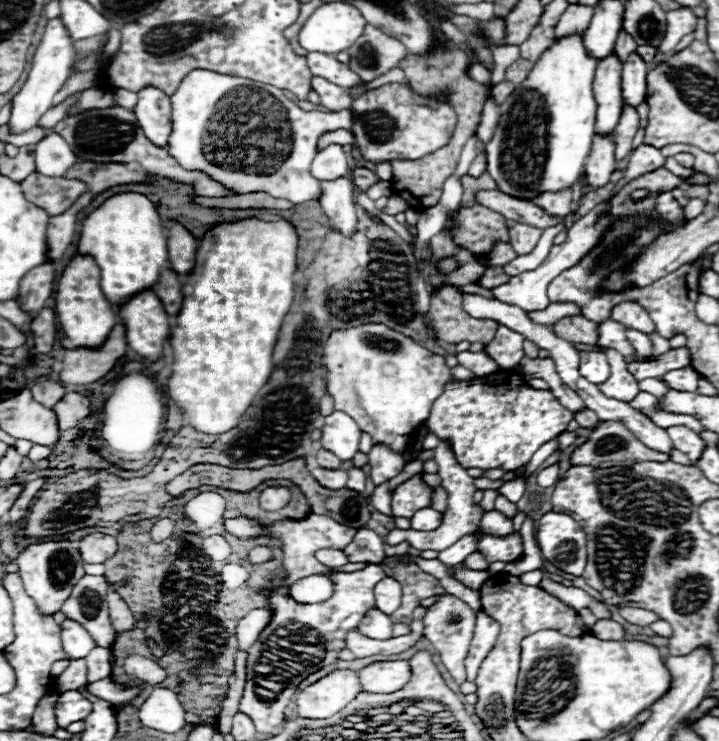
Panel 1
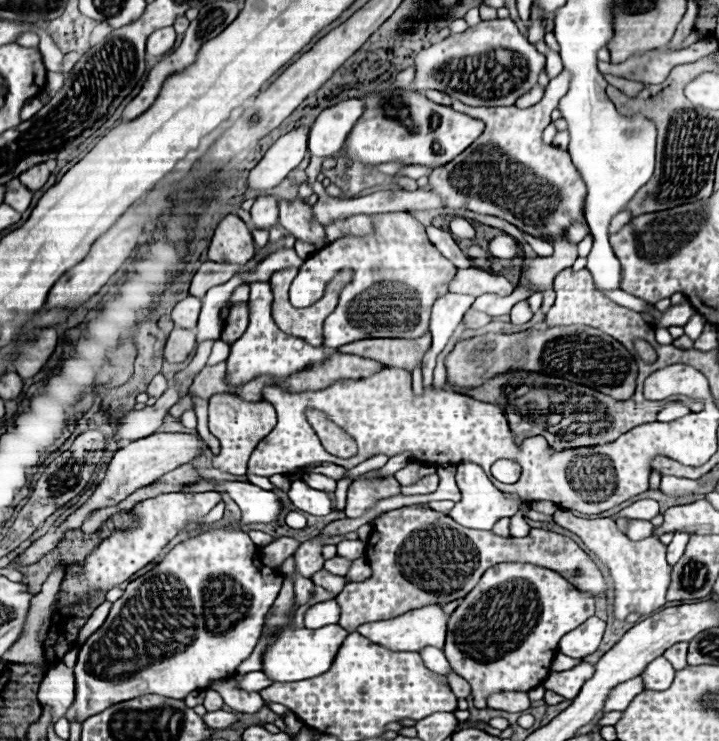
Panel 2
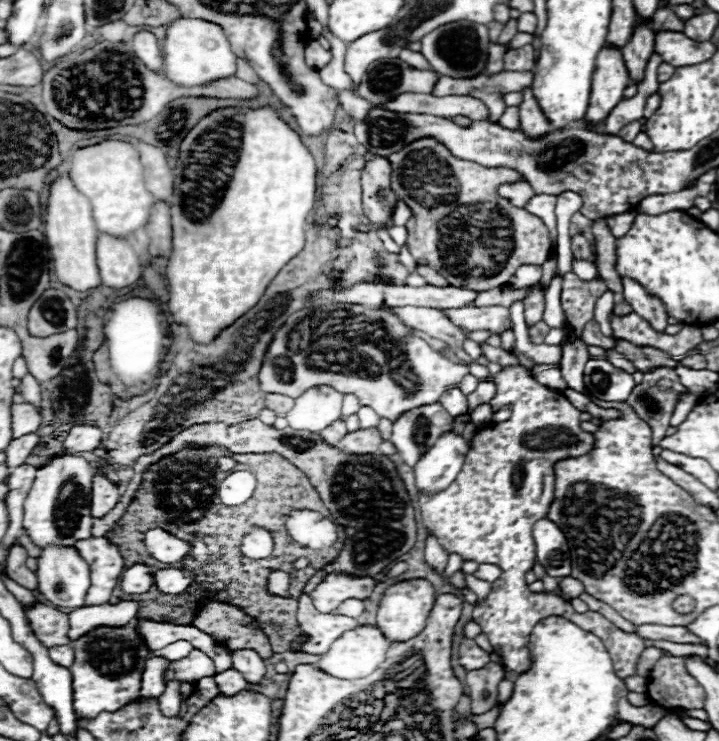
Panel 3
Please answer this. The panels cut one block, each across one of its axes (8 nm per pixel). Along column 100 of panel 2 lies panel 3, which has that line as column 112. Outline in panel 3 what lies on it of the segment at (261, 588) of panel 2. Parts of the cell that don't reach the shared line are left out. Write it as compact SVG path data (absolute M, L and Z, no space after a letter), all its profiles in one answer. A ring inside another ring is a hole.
M134 616L134 620L128 622L124 628L100 626L70 644L74 648L74 664L70 666L70 672L76 712L88 712L88 718L94 718L102 710L114 712L126 702L140 696L144 662L150 654L148 646L136 632L136 626L140 622L142 620Z

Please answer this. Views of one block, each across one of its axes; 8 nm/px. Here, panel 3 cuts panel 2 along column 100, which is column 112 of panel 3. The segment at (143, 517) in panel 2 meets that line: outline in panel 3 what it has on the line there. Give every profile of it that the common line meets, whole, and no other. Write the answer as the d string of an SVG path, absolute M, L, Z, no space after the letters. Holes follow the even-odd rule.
M106 536L78 540L76 548L90 566L92 584L86 592L86 604L98 604L98 590L114 590L118 584L124 570L124 558L118 546L112 544Z

